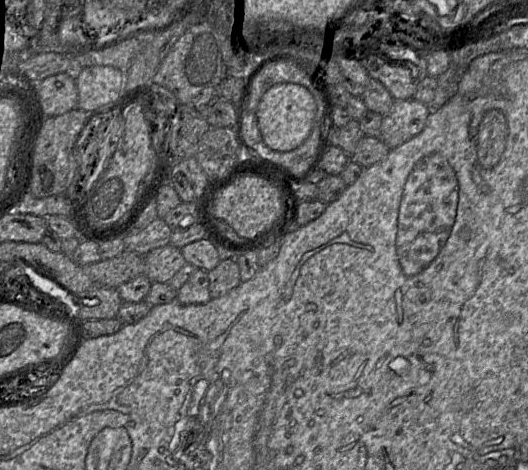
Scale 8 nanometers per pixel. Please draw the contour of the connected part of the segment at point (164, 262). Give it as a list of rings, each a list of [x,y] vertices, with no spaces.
[[[168,244],[144,256],[144,275],[152,283],[168,283],[186,265],[181,249]]]

